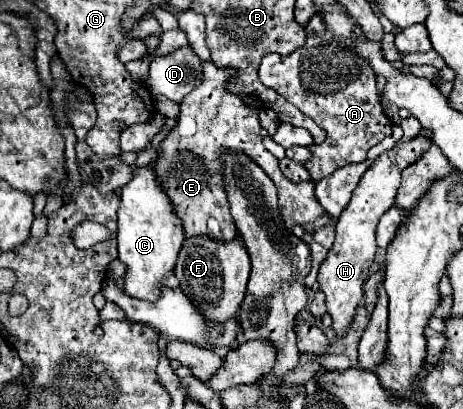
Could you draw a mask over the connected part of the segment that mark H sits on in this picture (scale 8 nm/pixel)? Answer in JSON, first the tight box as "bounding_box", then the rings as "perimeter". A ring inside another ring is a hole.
{"bounding_box":[317,128,431,334],"perimeter":[[[421,128],[413,140],[409,140],[409,142],[399,140],[391,150],[377,156],[373,160],[373,164],[361,176],[357,188],[353,190],[351,202],[347,204],[347,208],[341,212],[341,216],[337,220],[335,242],[327,254],[327,258],[321,262],[319,276],[317,276],[317,282],[327,298],[325,300],[327,312],[333,318],[333,330],[337,334],[343,334],[349,330],[349,324],[363,298],[363,284],[367,282],[369,268],[371,268],[371,262],[377,252],[375,226],[377,226],[379,218],[395,204],[395,194],[401,184],[401,172],[407,166],[411,166],[413,162],[417,162],[423,156],[423,152],[429,150],[429,146],[431,146],[431,132],[427,128]]]}

